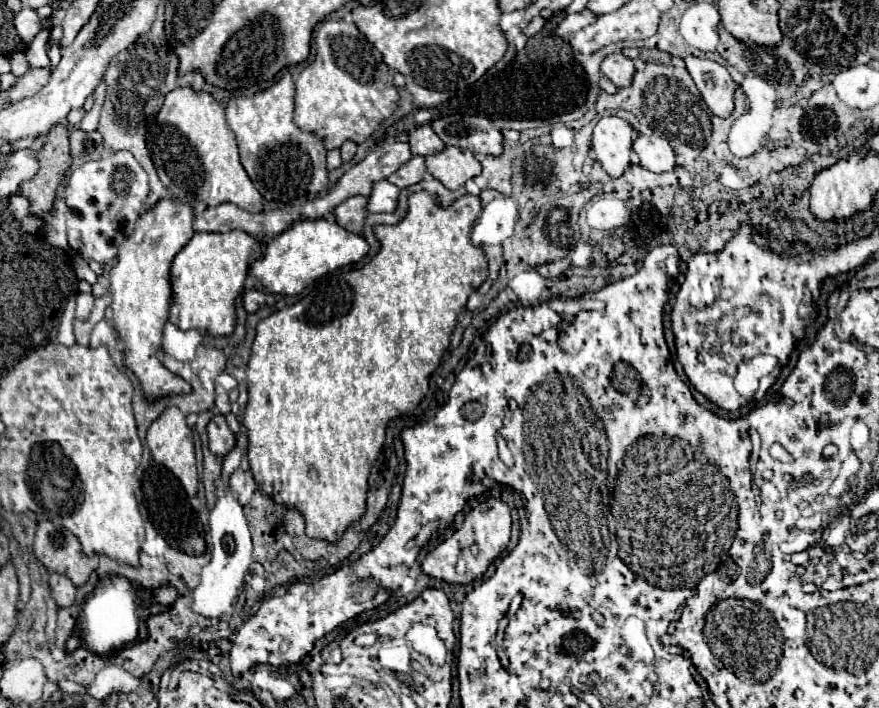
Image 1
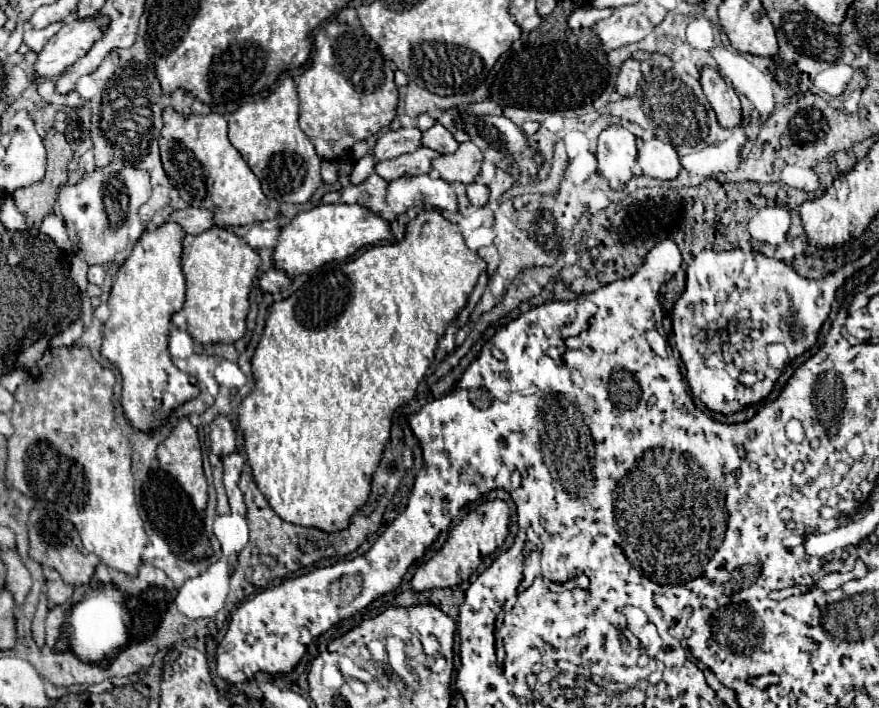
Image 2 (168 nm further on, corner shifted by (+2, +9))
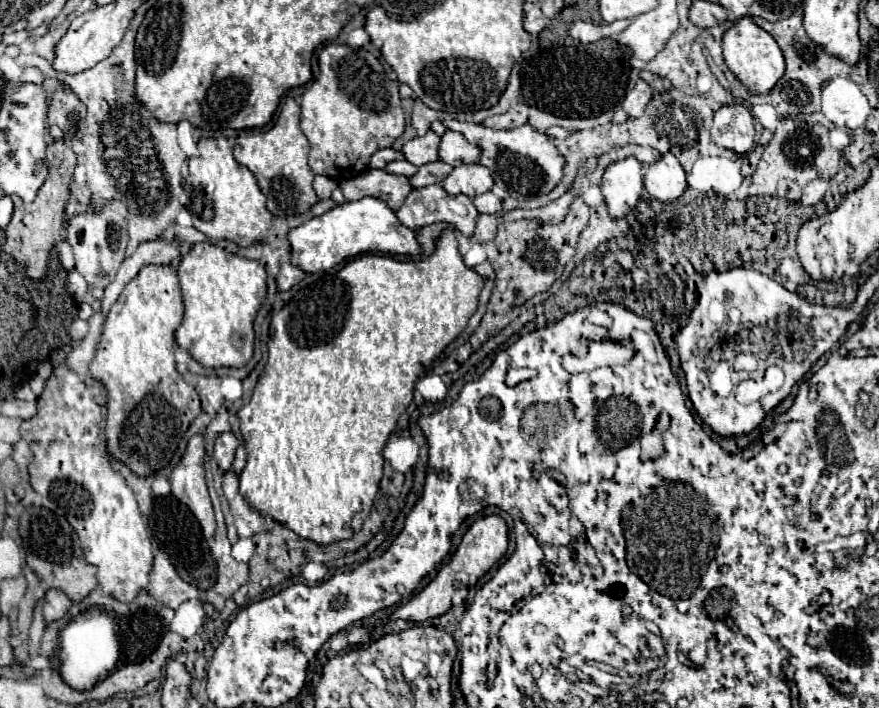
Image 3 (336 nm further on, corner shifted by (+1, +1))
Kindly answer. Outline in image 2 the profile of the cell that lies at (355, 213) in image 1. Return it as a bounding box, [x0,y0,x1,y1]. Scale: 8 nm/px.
[341,173,387,213]

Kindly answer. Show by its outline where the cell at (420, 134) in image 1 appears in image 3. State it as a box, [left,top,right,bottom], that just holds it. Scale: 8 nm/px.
[440,131,480,167]

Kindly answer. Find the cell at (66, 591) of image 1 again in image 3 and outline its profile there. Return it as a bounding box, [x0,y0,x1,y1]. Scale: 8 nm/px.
[42,589,72,623]

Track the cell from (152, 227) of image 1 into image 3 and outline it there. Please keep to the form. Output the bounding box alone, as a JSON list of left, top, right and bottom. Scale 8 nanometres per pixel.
[90,265,200,477]

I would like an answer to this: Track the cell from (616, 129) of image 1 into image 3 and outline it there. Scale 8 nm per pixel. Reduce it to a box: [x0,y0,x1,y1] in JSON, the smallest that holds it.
[600,157,644,217]

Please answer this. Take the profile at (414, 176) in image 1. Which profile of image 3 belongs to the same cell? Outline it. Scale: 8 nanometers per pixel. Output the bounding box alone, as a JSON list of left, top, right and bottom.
[410,161,452,187]

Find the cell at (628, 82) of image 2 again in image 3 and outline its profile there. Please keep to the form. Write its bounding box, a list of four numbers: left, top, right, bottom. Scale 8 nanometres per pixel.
[622,79,652,117]

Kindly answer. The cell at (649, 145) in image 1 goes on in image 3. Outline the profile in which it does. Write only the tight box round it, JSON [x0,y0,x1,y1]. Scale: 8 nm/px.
[644,155,686,201]

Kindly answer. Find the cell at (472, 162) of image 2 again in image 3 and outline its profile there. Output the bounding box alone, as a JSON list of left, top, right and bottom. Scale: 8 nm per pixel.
[442,165,494,197]

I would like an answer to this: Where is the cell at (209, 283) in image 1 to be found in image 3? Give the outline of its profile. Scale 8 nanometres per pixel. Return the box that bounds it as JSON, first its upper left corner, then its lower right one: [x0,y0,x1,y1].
[176,243,266,367]

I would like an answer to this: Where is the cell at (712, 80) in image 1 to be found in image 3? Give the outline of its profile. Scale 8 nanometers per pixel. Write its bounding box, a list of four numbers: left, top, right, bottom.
[710,105,754,155]

